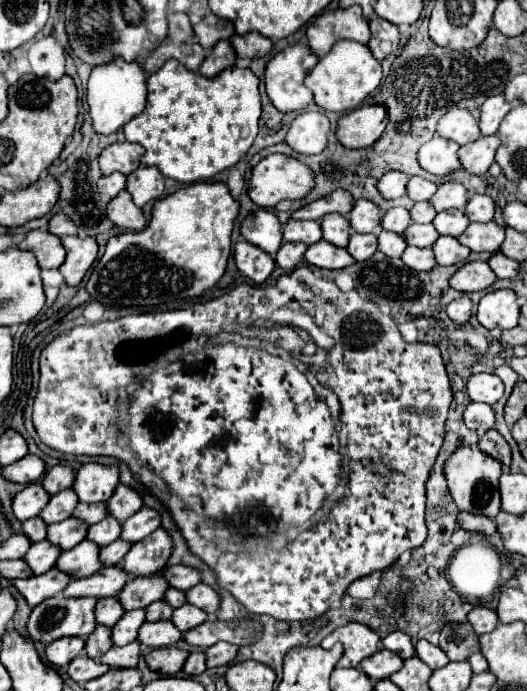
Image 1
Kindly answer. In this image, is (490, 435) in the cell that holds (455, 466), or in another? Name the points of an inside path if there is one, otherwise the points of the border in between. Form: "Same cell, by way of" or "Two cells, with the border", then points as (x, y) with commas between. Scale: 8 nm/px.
Two cells, with the border (477, 446), (479, 450), (498, 460), (506, 469)

